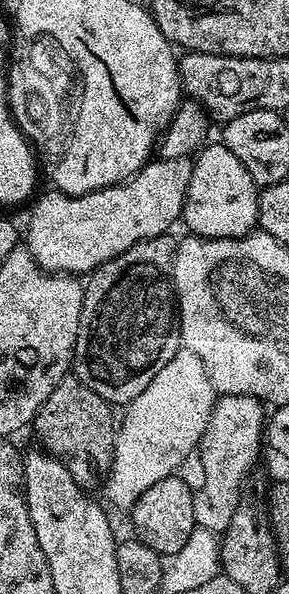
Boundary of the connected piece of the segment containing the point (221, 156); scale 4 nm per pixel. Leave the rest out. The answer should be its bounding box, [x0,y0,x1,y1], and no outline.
[181,141,259,239]

